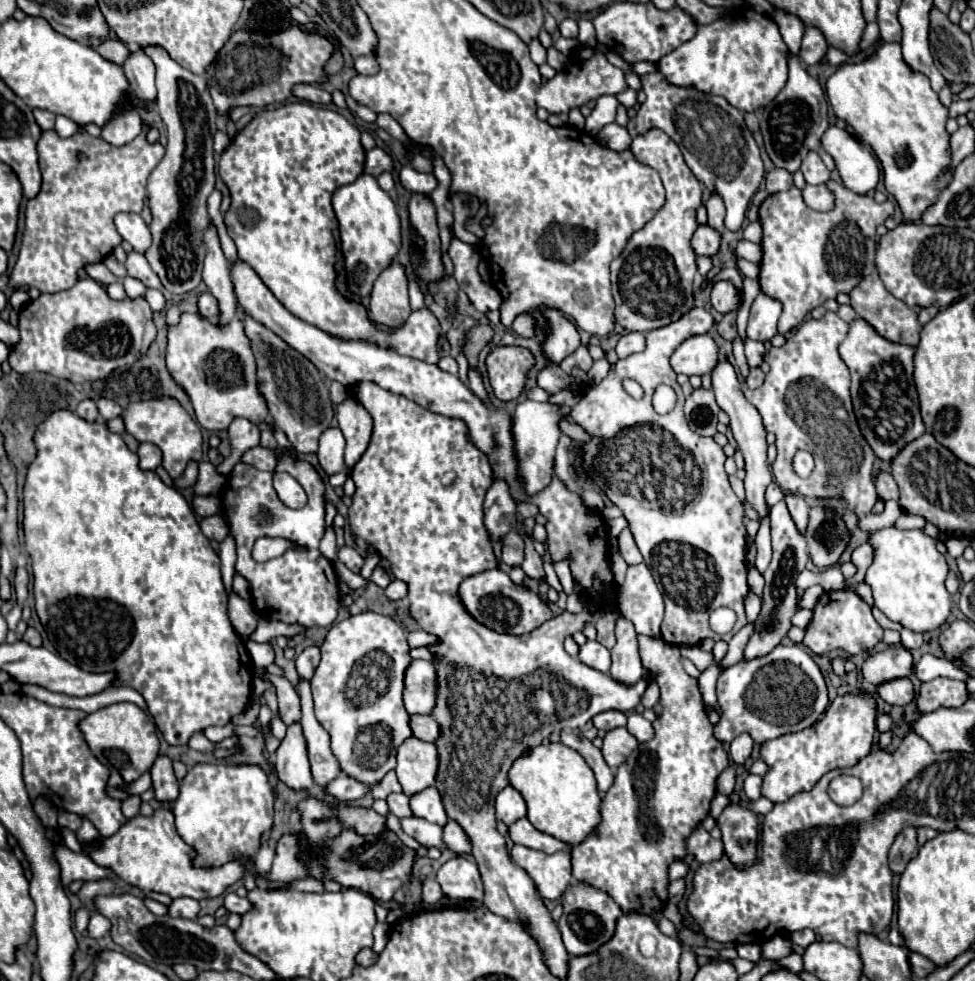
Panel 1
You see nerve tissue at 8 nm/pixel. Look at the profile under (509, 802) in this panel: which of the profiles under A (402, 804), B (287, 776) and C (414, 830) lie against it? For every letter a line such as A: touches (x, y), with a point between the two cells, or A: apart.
A: apart
B: apart
C: apart

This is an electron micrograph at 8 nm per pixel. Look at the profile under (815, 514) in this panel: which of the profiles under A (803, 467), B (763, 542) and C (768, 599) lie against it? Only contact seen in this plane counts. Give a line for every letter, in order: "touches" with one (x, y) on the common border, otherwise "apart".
A: apart
B: apart
C: touches (807, 546)

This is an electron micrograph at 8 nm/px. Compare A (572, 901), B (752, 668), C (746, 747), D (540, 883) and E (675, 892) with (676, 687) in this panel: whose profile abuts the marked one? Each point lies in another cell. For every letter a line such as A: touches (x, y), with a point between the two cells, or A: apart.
A: touches (602, 891)
B: touches (716, 737)
C: touches (729, 756)
D: touches (571, 866)
E: touches (668, 892)

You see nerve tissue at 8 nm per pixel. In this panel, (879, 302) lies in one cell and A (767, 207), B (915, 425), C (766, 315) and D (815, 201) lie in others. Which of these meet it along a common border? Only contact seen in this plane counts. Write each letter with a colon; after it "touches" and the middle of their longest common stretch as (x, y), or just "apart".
A: touches (860, 281)
B: touches (882, 335)
C: apart
D: apart

